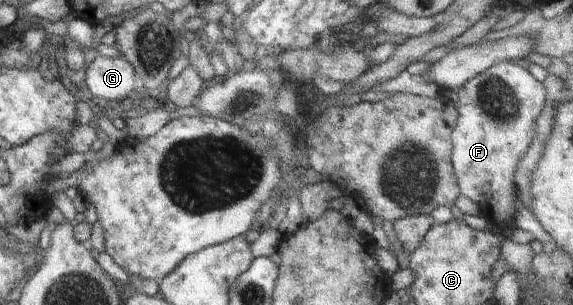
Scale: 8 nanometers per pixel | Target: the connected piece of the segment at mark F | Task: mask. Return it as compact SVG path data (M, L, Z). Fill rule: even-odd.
M504 60L491 65L487 70L469 79L453 96L458 117L451 133L453 170L460 193L475 201L482 208L482 217L492 221L500 229L514 222L514 198L520 185L517 178L518 162L534 133L534 121L544 107L546 91L539 82L514 60Z

